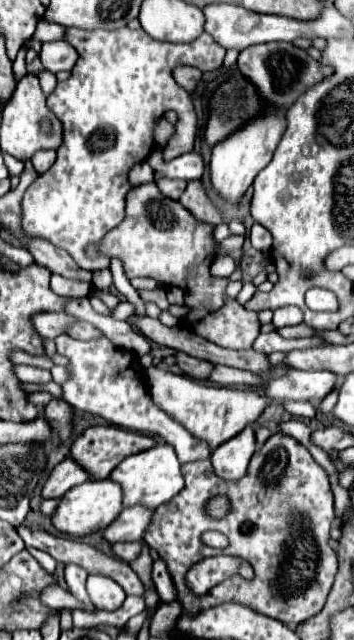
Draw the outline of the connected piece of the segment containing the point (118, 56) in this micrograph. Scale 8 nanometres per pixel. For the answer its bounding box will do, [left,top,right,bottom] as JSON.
[21,27,225,271]

